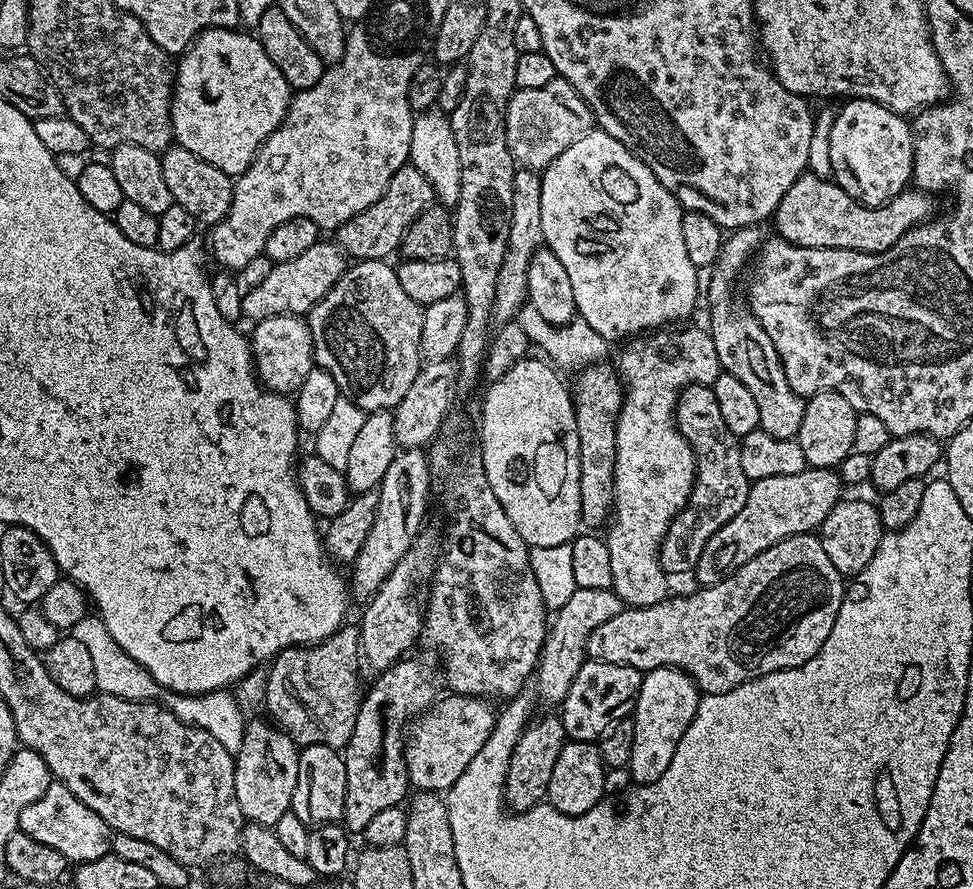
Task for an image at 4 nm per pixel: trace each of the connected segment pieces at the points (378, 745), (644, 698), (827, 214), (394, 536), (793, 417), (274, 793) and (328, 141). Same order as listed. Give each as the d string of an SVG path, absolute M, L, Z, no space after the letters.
M412 658L397 660L391 668L387 668L385 672L379 673L373 679L376 681L373 682L372 689L369 692L367 689L363 693L360 709L354 722L354 734L350 734L348 744L342 749L344 765L346 766L346 806L344 807L342 823L345 829L352 834L355 832L356 834L363 833L364 828L370 826L372 819L377 814L382 814L382 810L390 810L403 805L410 792L408 767L404 761L406 729L410 724L408 712L414 711L413 713L415 713L417 710L427 709L437 699L437 696L436 684L432 681L431 666L423 664L420 660L408 659Z
M655 668L643 673L643 677L636 707L630 716L634 722L634 750L630 750L626 769L636 784L658 782L666 774L666 766L670 766L670 758L674 758L674 750L678 750L678 742L682 742L682 734L686 734L686 726L690 726L702 695L692 677L681 668Z
M805 170L782 194L782 202L778 202L774 213L779 239L796 245L797 248L845 248L851 252L881 252L902 234L925 223L933 215L932 200L929 193L919 190L905 190L894 199L871 208L859 204L846 190L836 183L835 179L823 180L815 176L812 170Z
M418 448L397 451L396 457L390 462L390 470L386 470L380 480L378 514L374 514L374 526L351 569L350 592L355 599L357 596L360 602L371 600L394 566L398 566L402 554L406 554L416 537L421 535L420 523L428 512L428 491L431 493L433 488L427 455Z
M737 228L725 239L720 248L716 263L710 269L708 284L706 280L706 296L708 292L708 312L712 315L710 331L714 350L718 350L718 362L721 369L730 373L738 382L743 382L746 390L754 397L758 405L759 431L770 434L770 438L786 438L795 440L800 435L802 418L804 417L805 397L800 396L790 386L786 378L786 370L780 361L778 350L774 350L774 342L770 342L770 334L760 324L751 308L743 303L735 304L736 279L744 268L744 263L751 261L754 254L759 253L762 243L761 229Z
M264 720L247 721L242 746L234 754L234 794L245 821L274 826L291 809L294 786L298 786L300 748L283 727Z
M356 22L351 25L344 42L344 53L340 61L325 70L322 78L318 78L318 82L314 82L314 86L299 89L289 99L288 109L282 122L265 138L245 172L235 177L228 216L211 225L210 228L210 232L212 232L212 256L220 263L217 265L221 269L239 270L253 261L255 256L263 253L266 238L270 238L270 230L274 230L274 226L278 226L282 222L290 222L290 218L310 218L322 230L328 230L328 228L335 230L343 226L350 218L354 218L354 214L362 214L362 210L366 210L366 206L370 206L374 202L378 202L378 198L382 198L390 178L394 178L394 174L401 166L409 163L408 155L410 154L414 113L410 106L408 91L410 90L410 78L414 78L414 70L418 70L418 66L425 63L426 56L424 55L422 48L400 48L400 40L396 40L396 44L380 44L380 40L376 40L376 28L370 22Z

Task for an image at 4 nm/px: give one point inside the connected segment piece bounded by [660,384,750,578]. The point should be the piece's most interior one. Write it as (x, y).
(697, 416)

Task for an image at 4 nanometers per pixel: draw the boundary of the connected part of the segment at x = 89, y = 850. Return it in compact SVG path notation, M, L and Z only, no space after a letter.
M59 782L52 783L46 794L38 798L38 802L30 802L30 806L22 810L20 831L30 834L30 838L43 842L46 846L51 846L53 850L58 850L58 854L76 864L109 855L112 846L113 833L108 823L98 818L98 814L94 814L90 806L74 798L67 786Z

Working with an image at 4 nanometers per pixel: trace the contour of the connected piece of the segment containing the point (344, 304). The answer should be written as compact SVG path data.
M357 260L345 267L342 278L306 313L312 335L315 367L326 370L342 396L354 401L364 413L395 410L422 367L420 339L424 308L402 290L395 267L388 260Z

